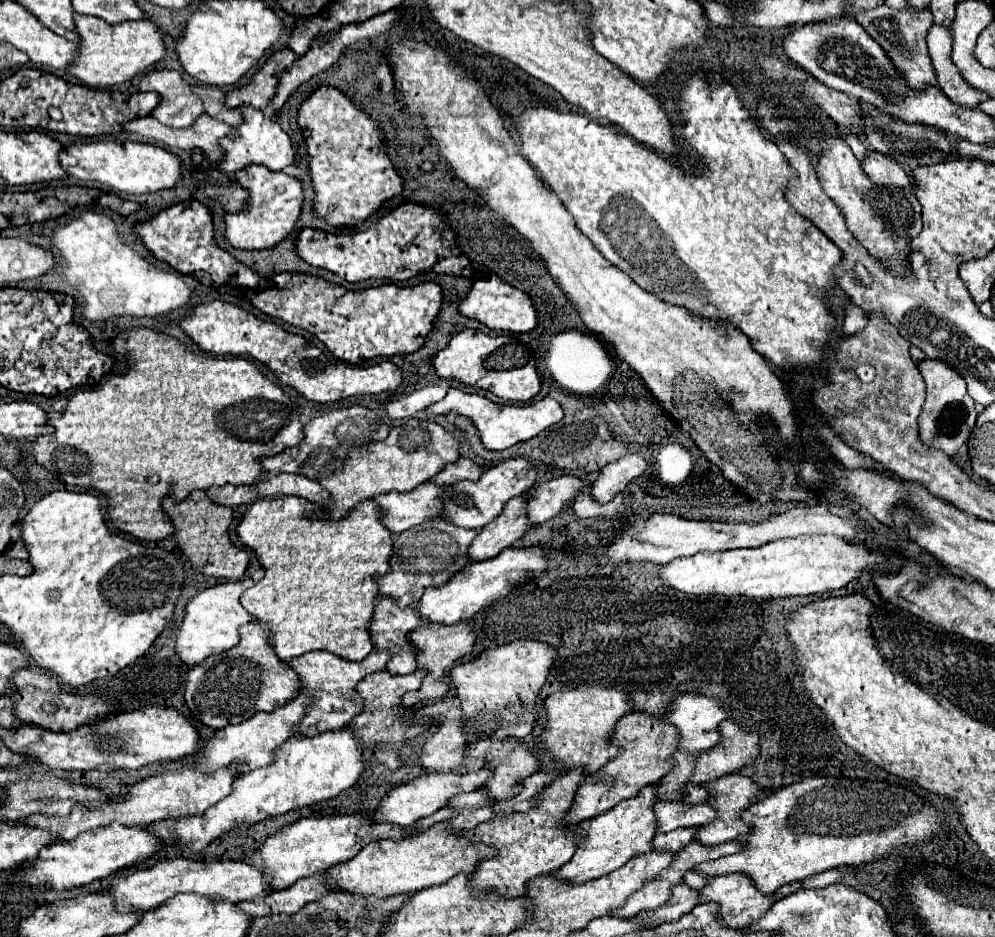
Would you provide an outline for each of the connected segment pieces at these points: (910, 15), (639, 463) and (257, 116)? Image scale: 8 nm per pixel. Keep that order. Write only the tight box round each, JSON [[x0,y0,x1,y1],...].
[[855,6,937,90],[591,454,647,504],[217,106,295,174]]

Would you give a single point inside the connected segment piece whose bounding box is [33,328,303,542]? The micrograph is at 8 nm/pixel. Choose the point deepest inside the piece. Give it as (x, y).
(168, 421)

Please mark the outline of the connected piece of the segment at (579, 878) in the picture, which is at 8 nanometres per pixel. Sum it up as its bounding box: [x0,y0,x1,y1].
[551,786,655,884]

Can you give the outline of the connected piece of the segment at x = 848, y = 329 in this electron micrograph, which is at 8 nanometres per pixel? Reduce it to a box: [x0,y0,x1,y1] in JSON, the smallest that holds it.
[839,304,867,334]

